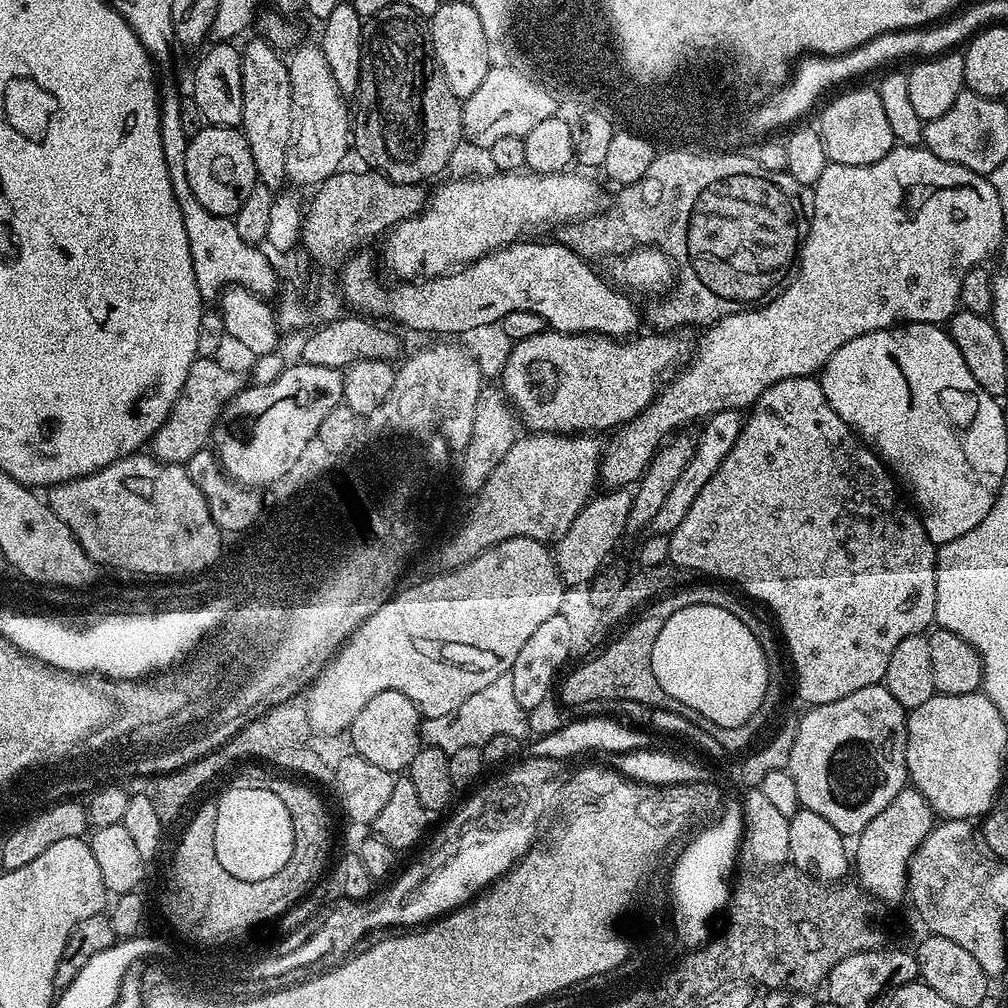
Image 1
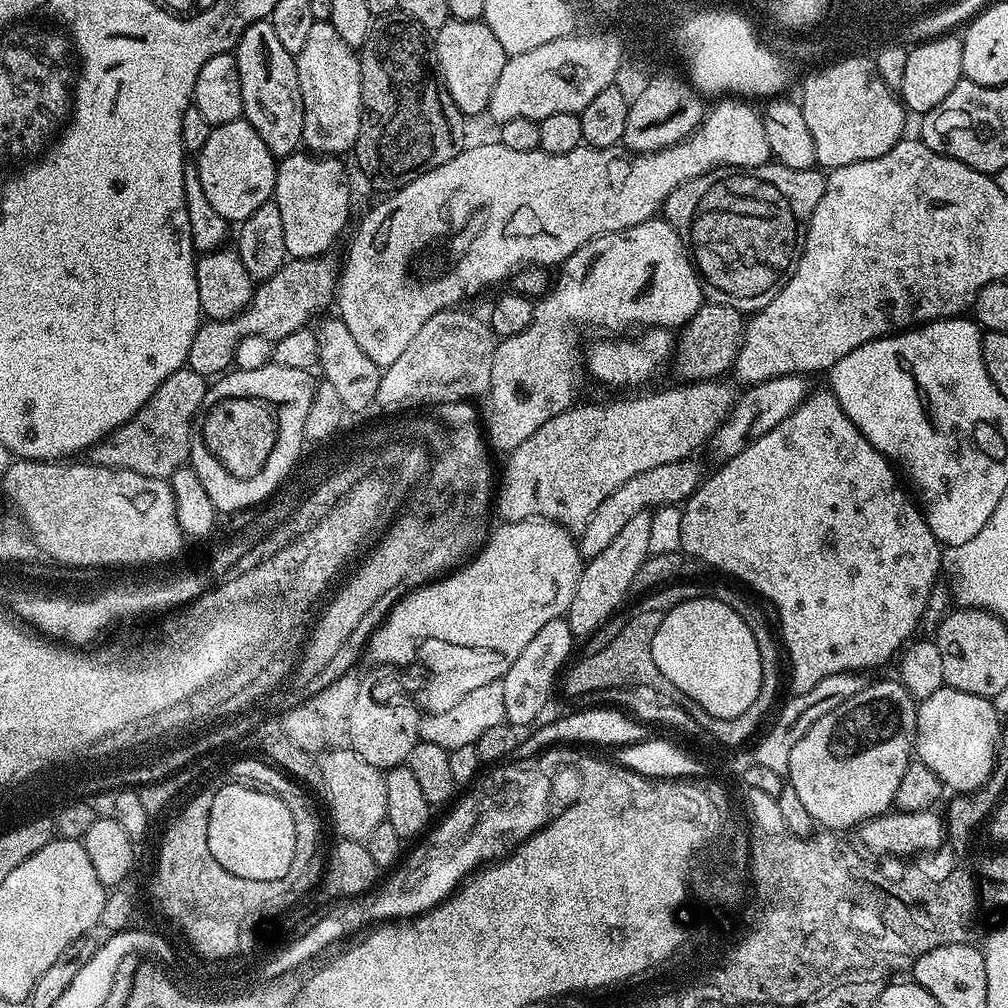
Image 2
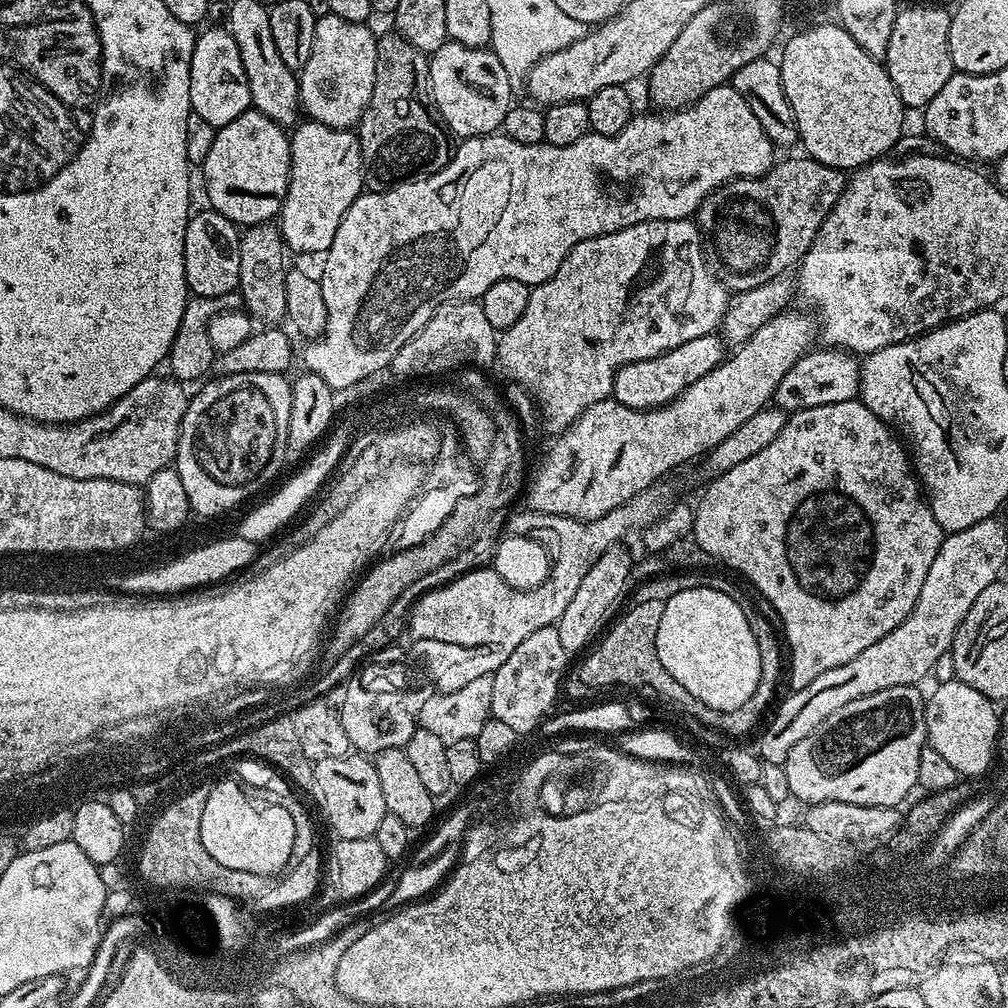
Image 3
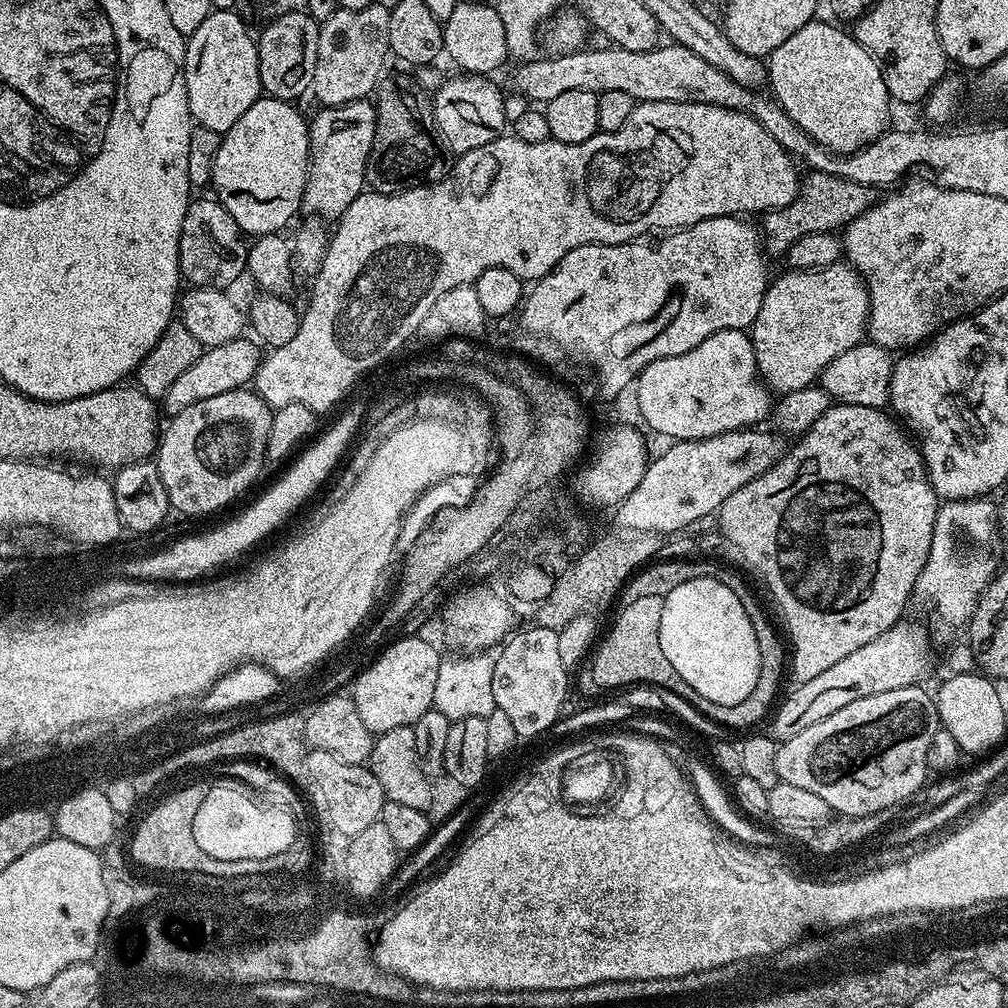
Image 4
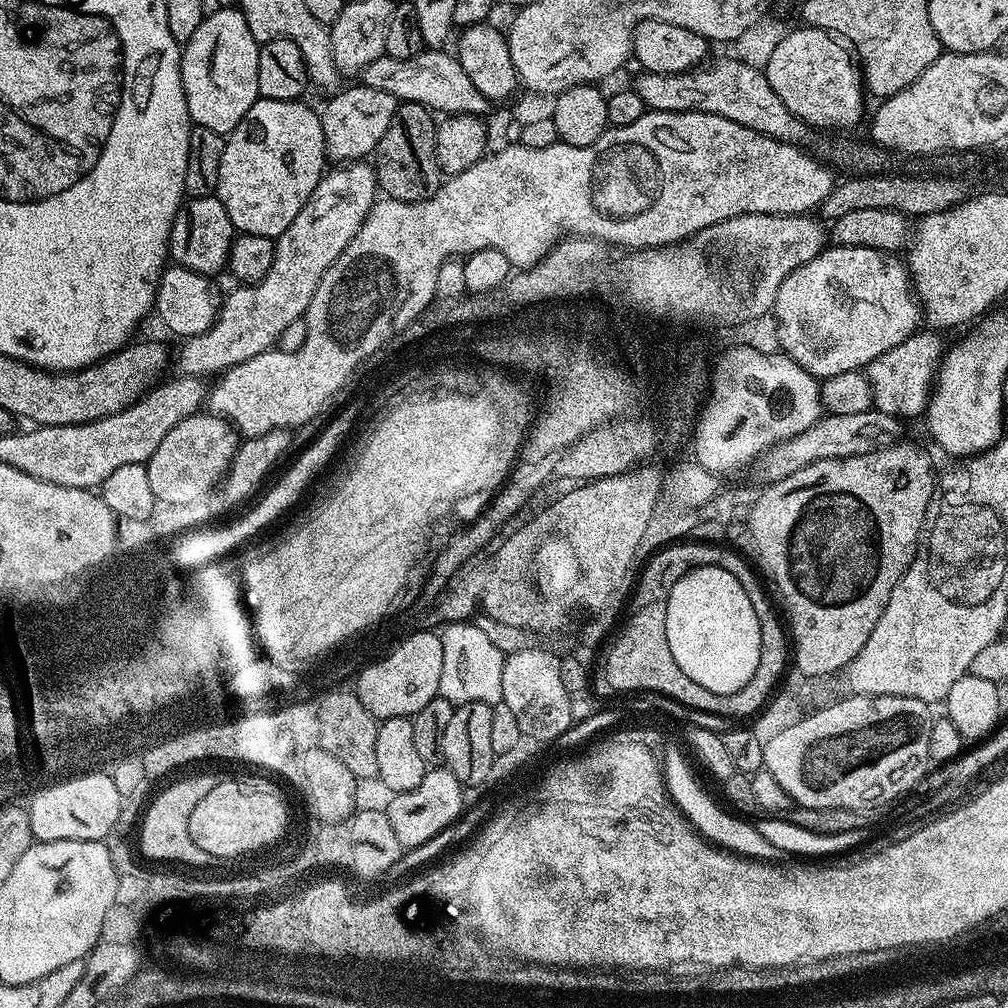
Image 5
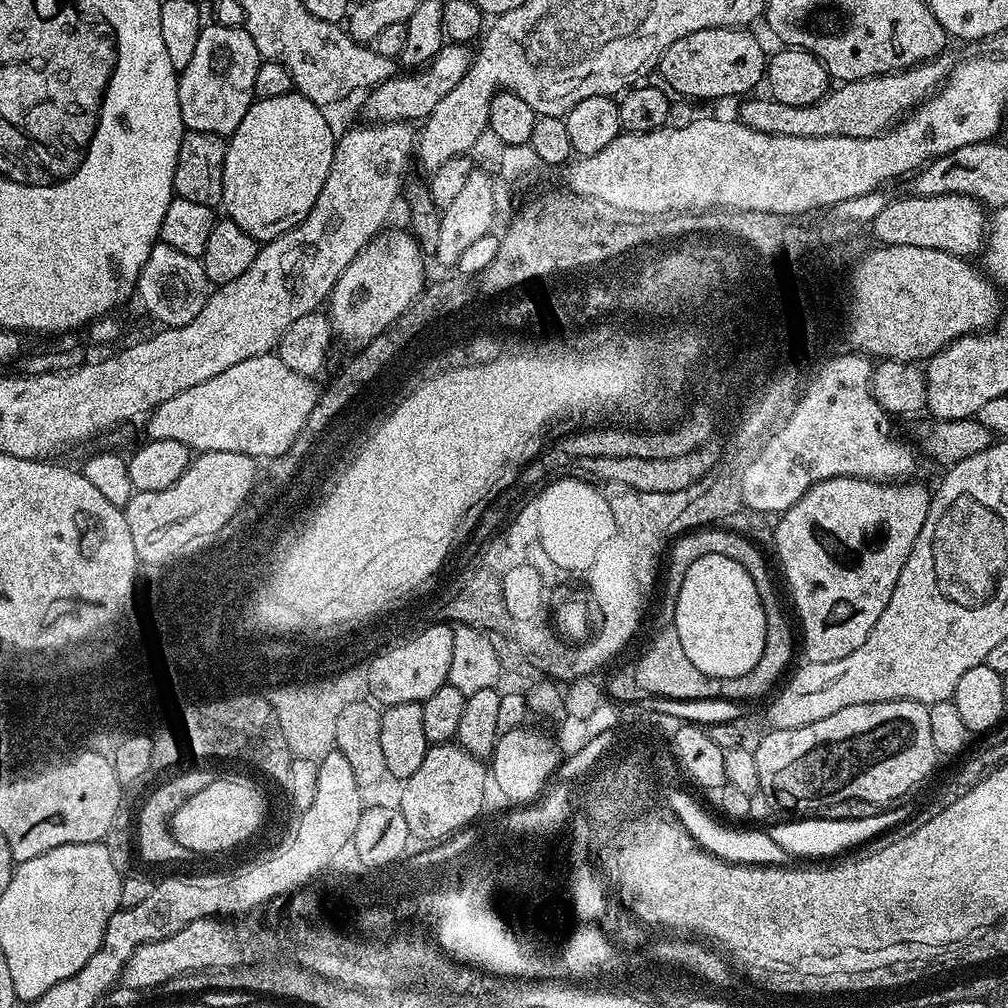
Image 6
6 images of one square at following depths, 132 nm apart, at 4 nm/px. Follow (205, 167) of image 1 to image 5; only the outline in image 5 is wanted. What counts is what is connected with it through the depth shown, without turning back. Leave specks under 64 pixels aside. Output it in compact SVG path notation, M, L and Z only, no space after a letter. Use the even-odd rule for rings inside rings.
M256 100L246 118L229 132L222 150L222 166L218 166L218 186L214 193L226 208L237 233L245 236L278 237L298 218L298 210L306 206L310 194L326 171L326 153L320 112L307 108L300 100Z

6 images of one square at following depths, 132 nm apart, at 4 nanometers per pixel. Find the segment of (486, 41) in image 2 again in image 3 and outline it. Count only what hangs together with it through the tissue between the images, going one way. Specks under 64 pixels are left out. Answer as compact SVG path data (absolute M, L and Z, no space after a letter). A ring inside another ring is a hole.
M449 40L437 52L431 53L428 82L435 111L453 137L493 135L514 107L514 81L506 74L506 66L498 62L491 47L471 48Z

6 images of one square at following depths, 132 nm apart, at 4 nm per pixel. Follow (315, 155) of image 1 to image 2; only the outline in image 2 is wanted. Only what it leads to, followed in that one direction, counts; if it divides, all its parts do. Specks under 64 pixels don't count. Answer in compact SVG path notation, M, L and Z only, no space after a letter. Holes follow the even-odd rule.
M316 20L310 26L310 34L302 50L295 56L298 72L298 86L301 87L302 110L302 144L307 151L322 156L339 157L340 152L351 153L356 147L358 130L362 126L362 74L360 73L360 57L347 44L342 42L338 30L327 20Z

